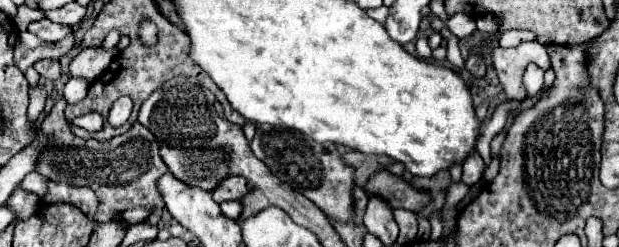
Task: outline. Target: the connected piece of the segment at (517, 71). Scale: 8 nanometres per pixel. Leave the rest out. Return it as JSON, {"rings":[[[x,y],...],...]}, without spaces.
{"rings":[[[523,43],[515,49],[499,47],[493,51],[493,65],[497,69],[503,91],[511,101],[523,101],[527,97],[527,89],[523,87],[523,73],[529,63],[539,65],[543,71],[551,69],[549,55],[541,43]]]}

